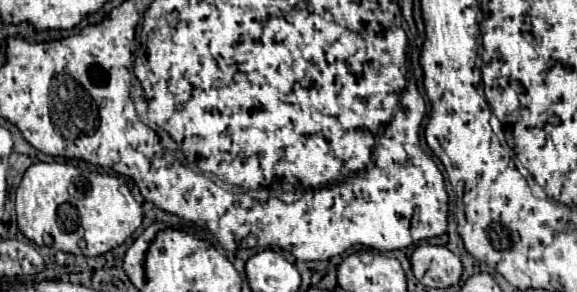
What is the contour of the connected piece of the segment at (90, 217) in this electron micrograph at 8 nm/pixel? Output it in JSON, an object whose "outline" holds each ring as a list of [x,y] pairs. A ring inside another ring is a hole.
{"outline":[[[35,163],[17,187],[17,223],[21,233],[37,245],[73,255],[95,257],[119,247],[143,221],[141,205],[131,193],[119,191],[115,175],[79,169],[69,163]]]}

